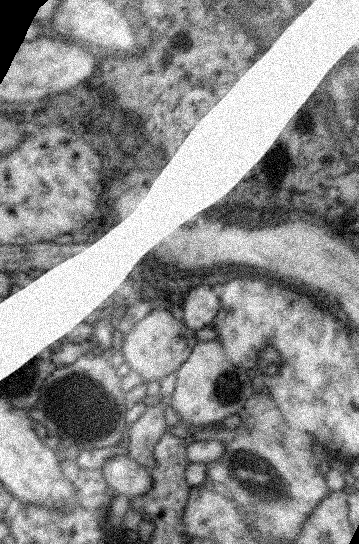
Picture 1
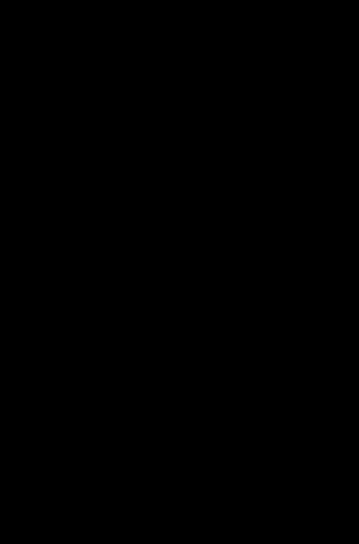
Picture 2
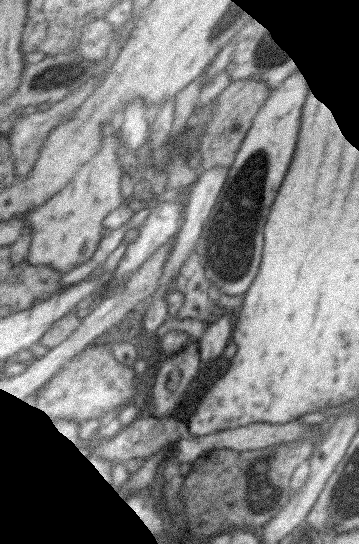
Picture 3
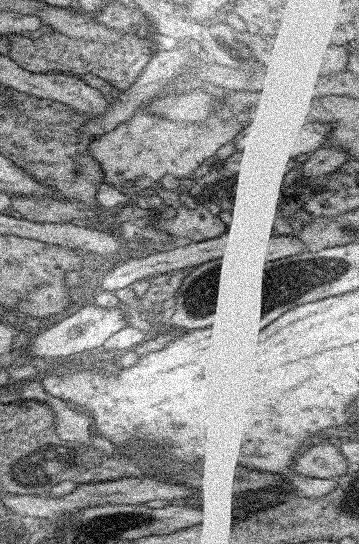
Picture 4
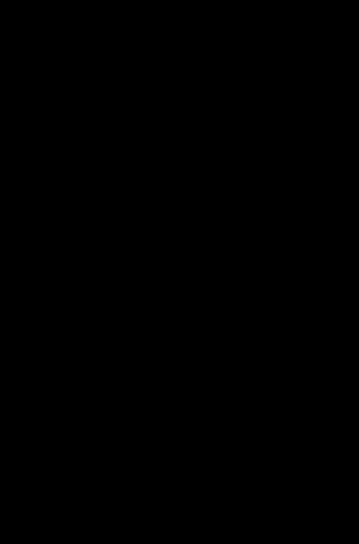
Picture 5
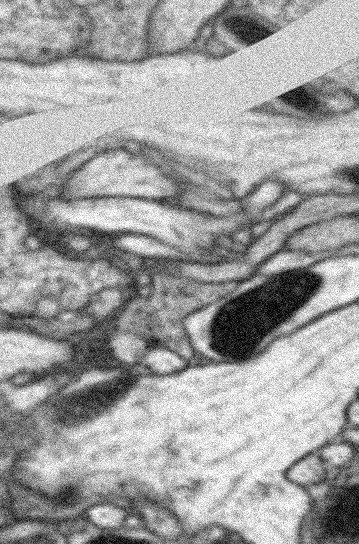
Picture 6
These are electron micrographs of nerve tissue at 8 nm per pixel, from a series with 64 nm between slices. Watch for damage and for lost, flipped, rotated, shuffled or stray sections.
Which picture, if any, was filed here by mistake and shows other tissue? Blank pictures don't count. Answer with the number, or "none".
1

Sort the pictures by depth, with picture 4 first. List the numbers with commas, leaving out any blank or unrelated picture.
4, 3, 6

